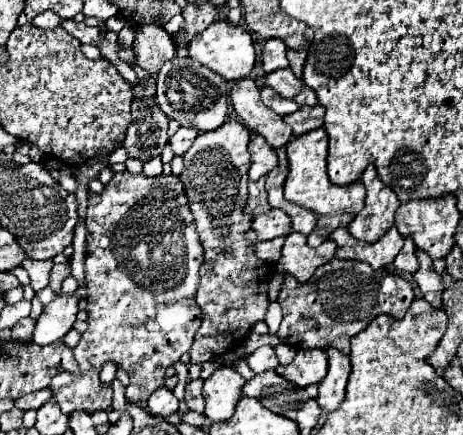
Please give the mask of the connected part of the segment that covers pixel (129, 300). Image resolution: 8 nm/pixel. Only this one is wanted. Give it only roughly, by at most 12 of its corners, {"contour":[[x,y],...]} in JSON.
{"contour":[[113,174],[85,216],[81,370],[147,408],[199,328],[179,176]]}

